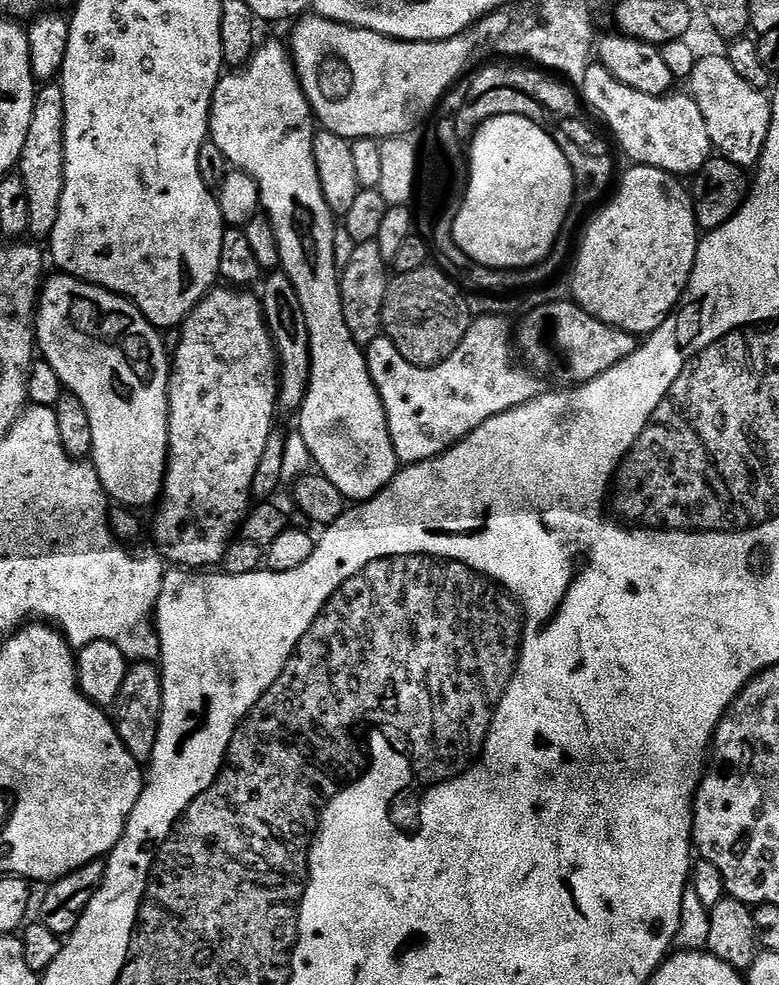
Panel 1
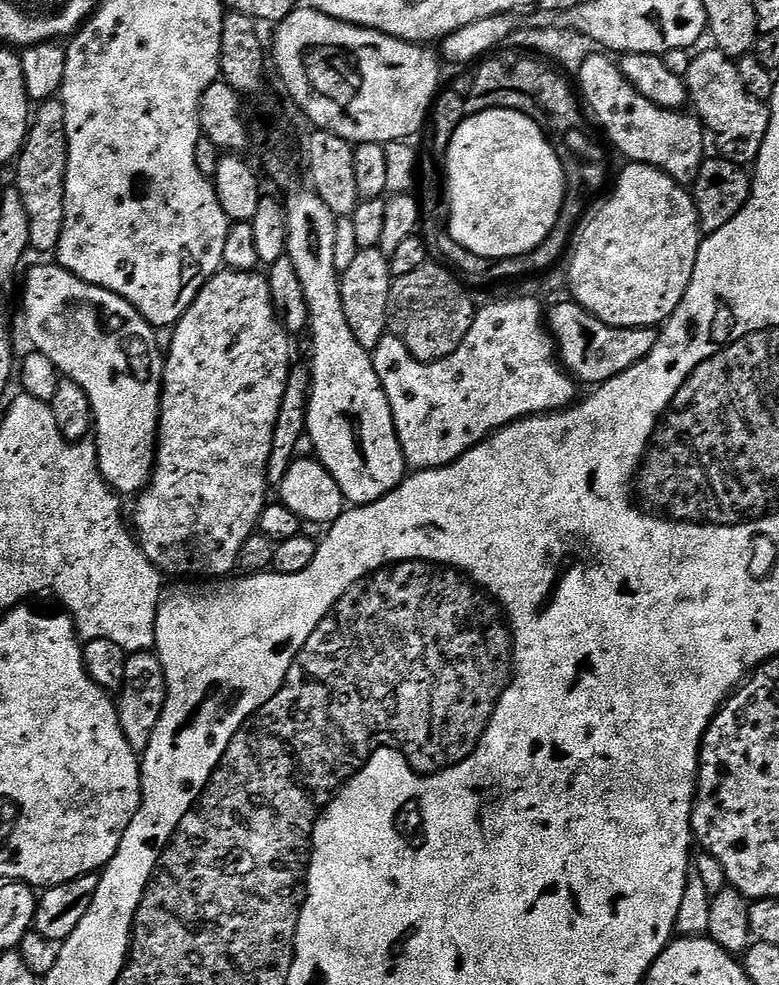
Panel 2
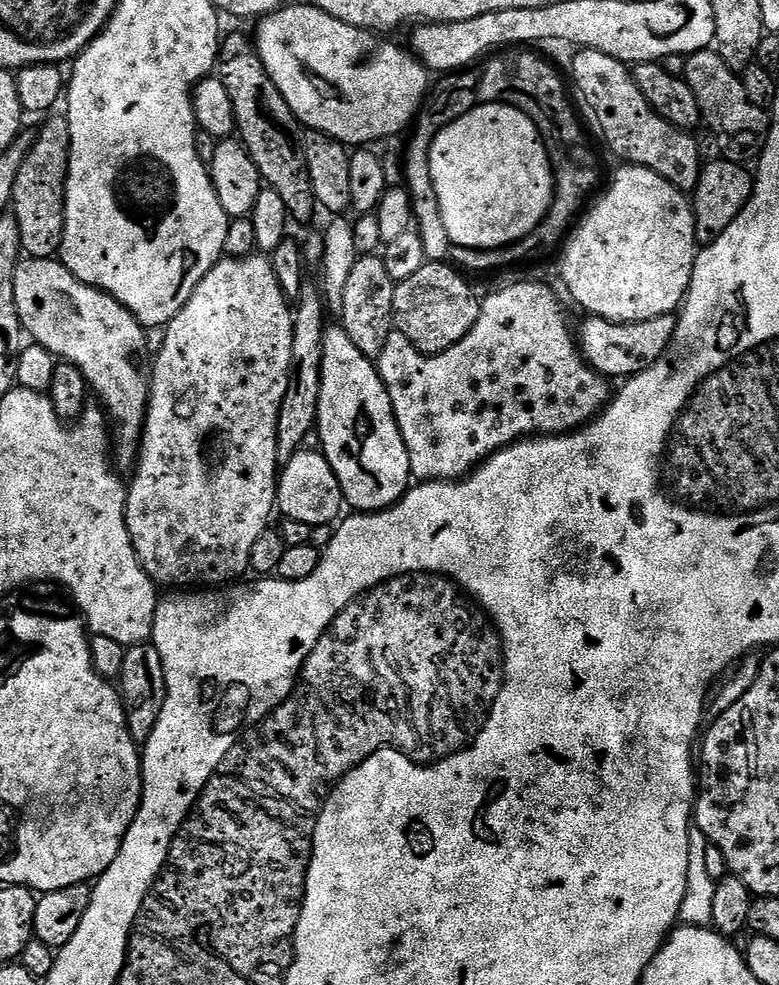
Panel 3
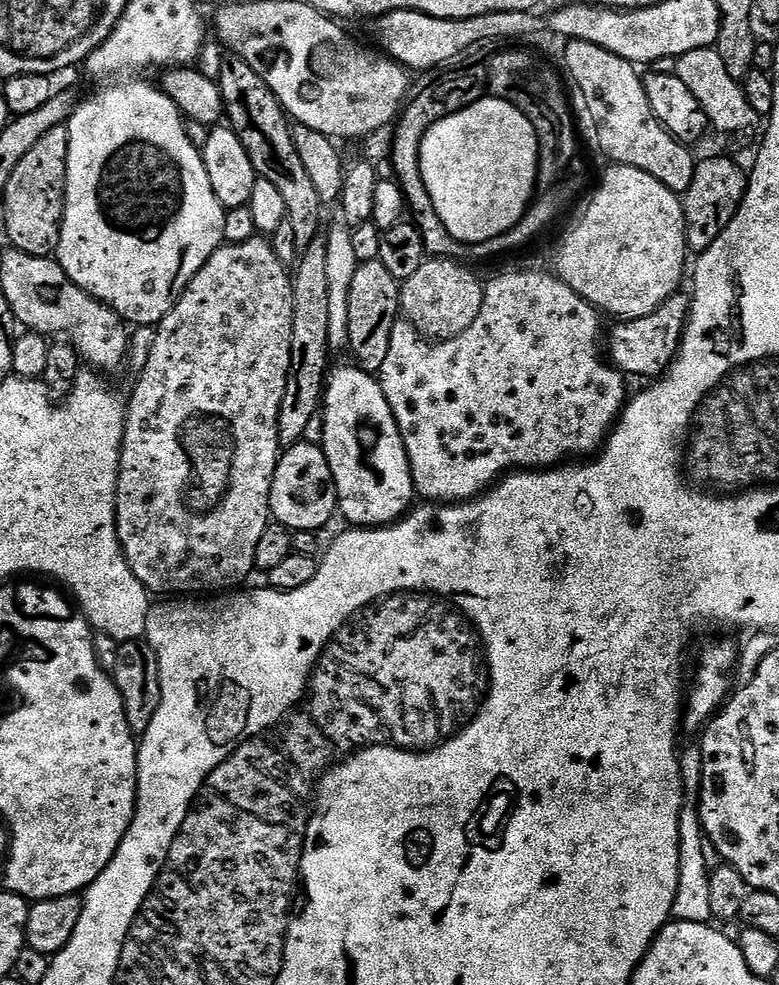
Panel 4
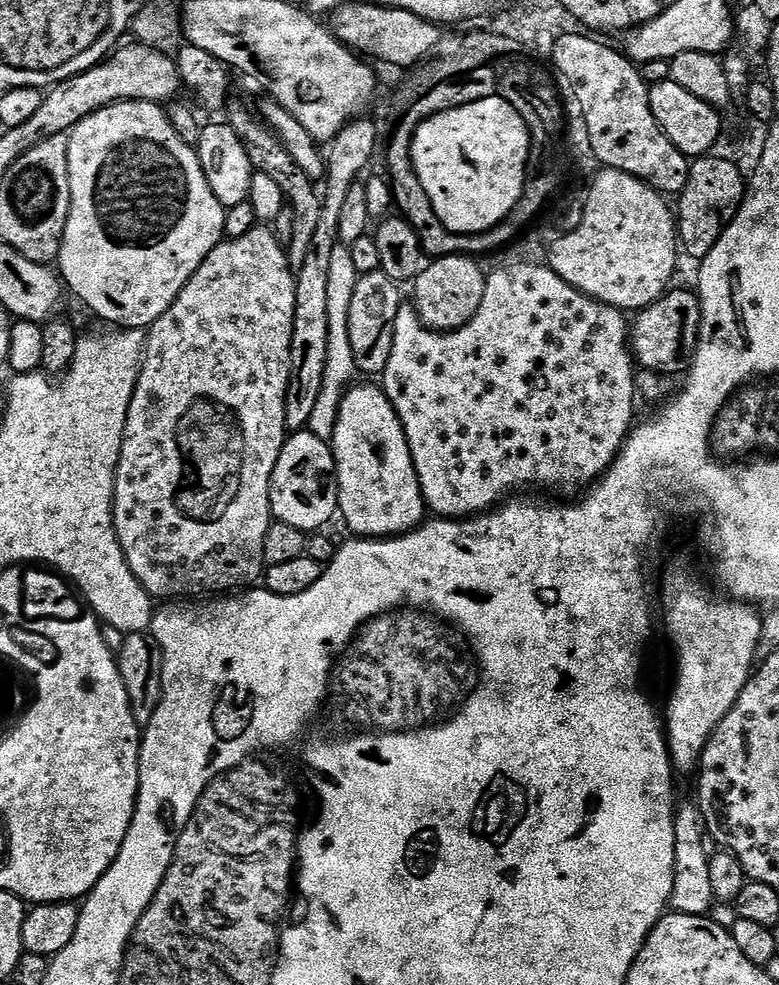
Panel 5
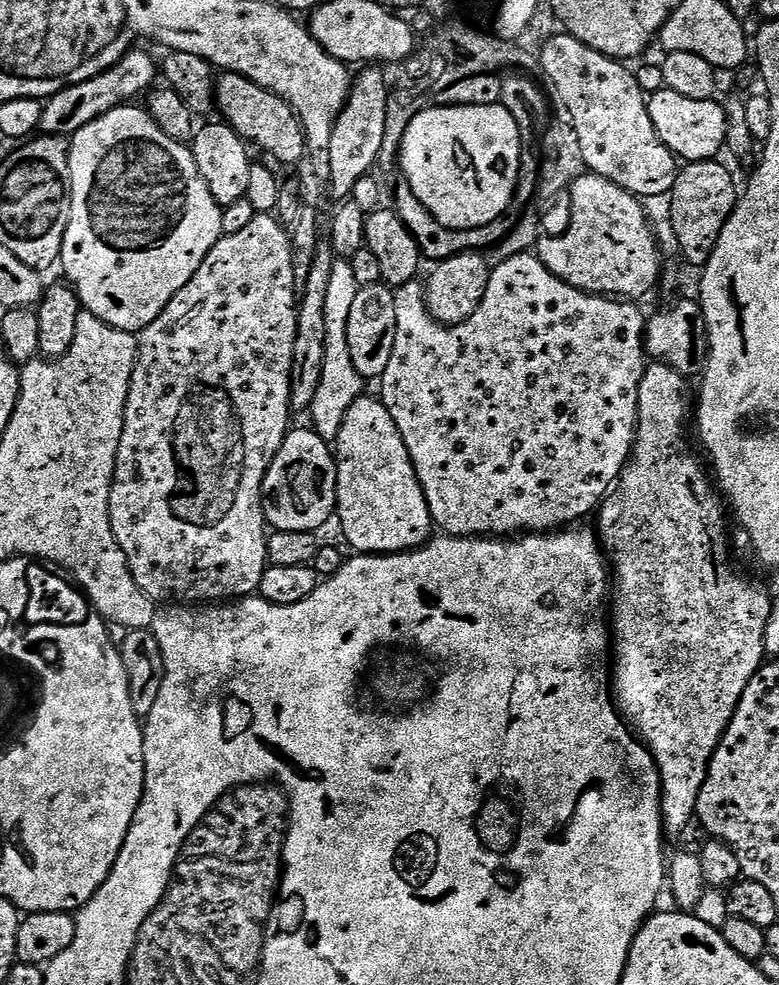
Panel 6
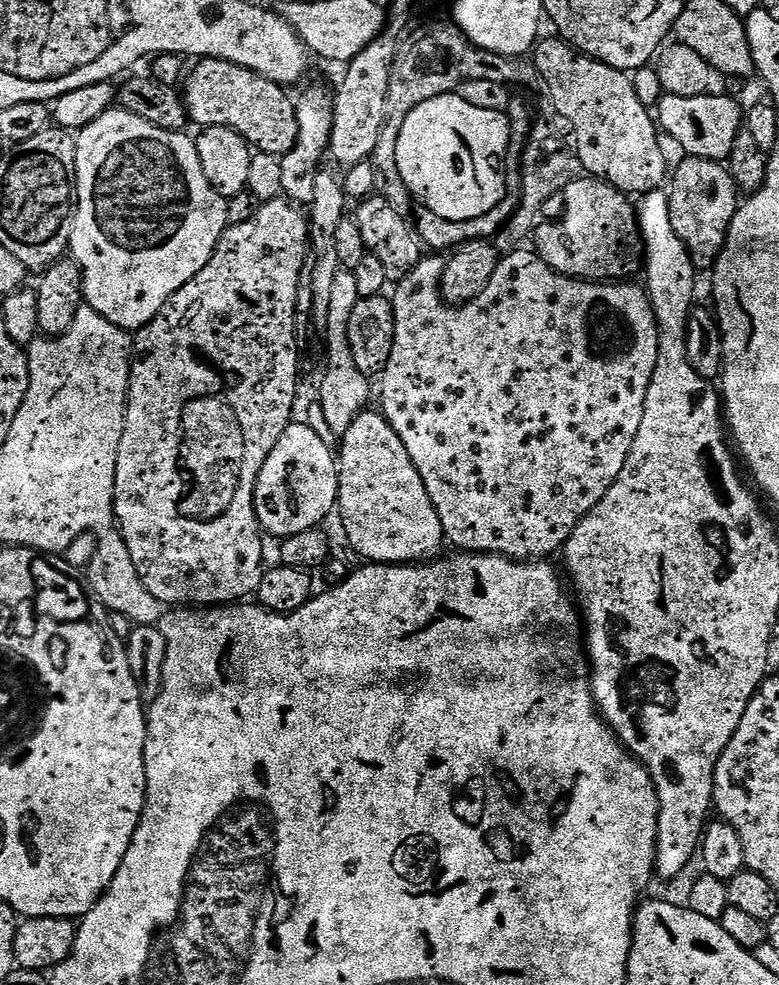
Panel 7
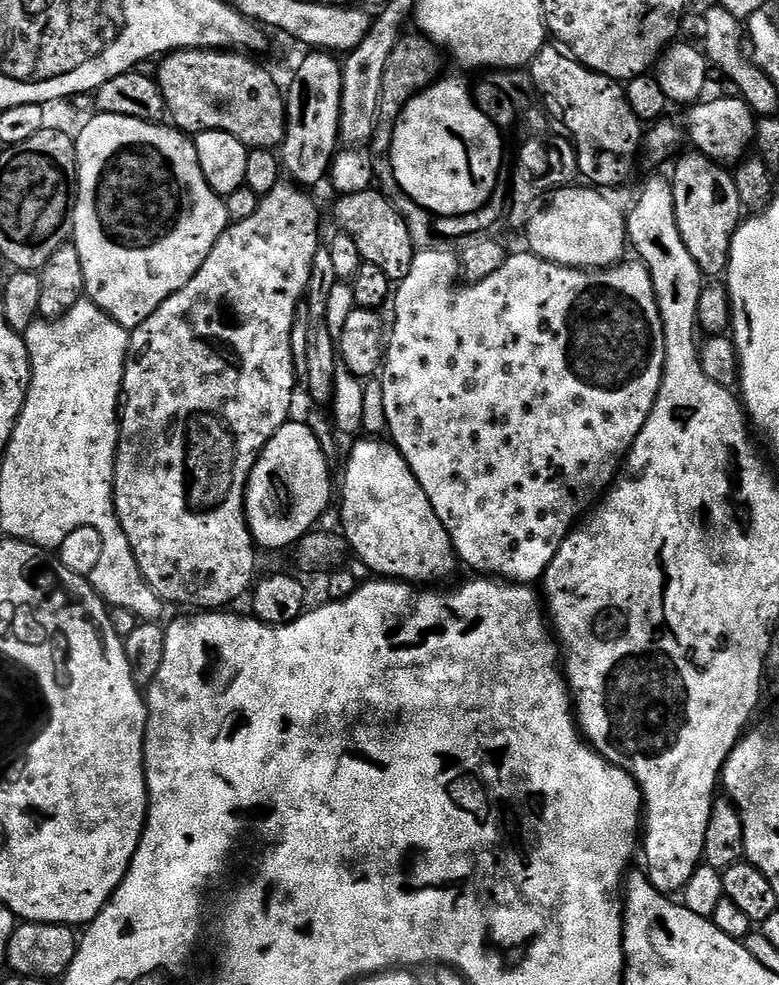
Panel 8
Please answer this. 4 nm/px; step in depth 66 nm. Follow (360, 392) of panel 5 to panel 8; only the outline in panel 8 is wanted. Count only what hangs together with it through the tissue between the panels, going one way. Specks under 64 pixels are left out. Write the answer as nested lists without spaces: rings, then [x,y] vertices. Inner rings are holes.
[[[363,438],[352,448],[348,456],[348,465],[344,468],[344,501],[340,504],[340,520],[344,523],[342,535],[348,547],[366,567],[380,578],[411,582],[416,586],[431,585],[431,580],[444,580],[455,568],[458,557],[452,547],[452,539],[442,526],[426,490],[414,478],[406,458],[402,458],[395,444],[384,438]]]

